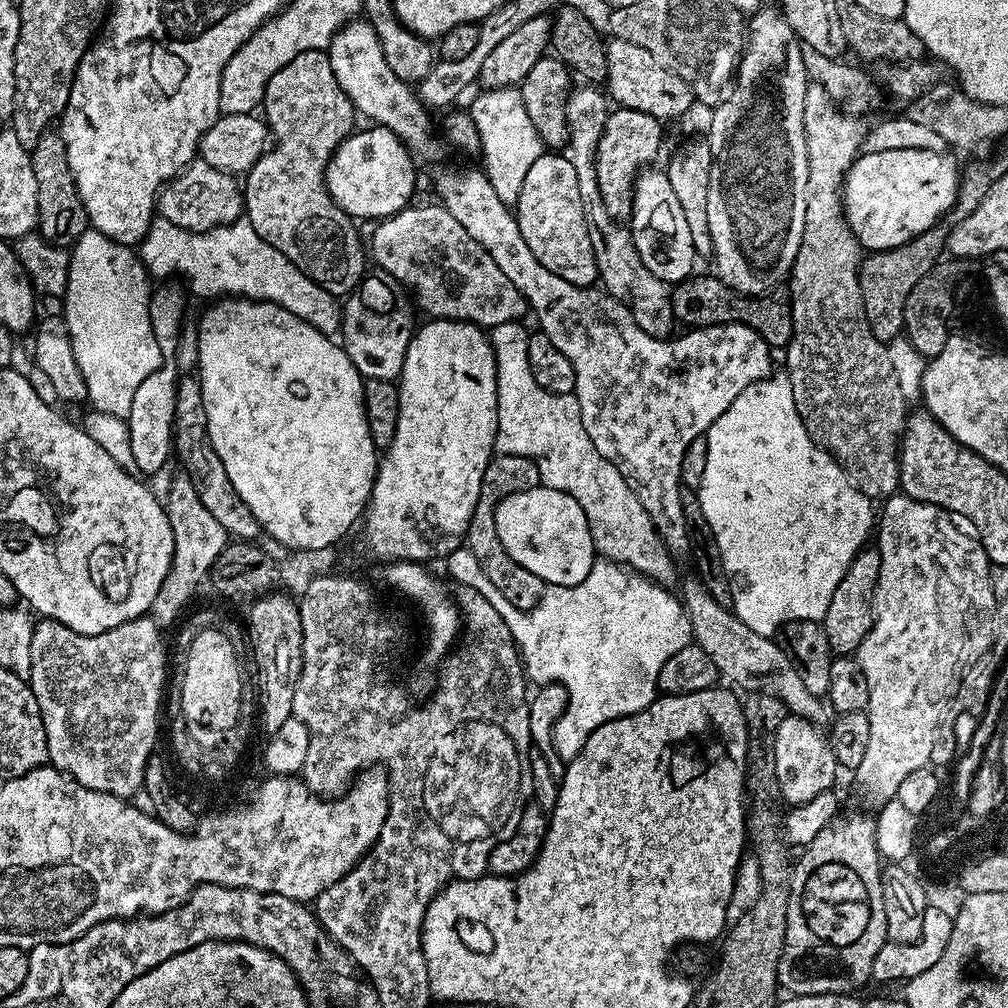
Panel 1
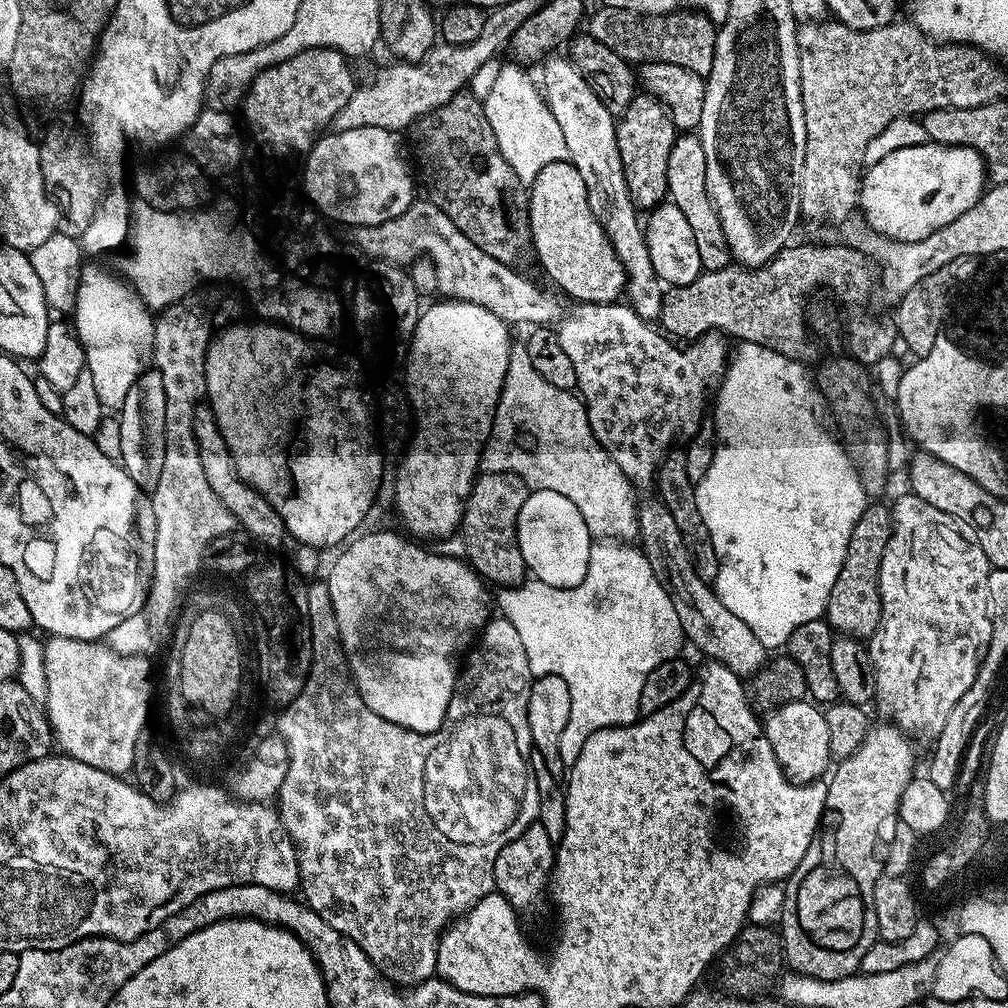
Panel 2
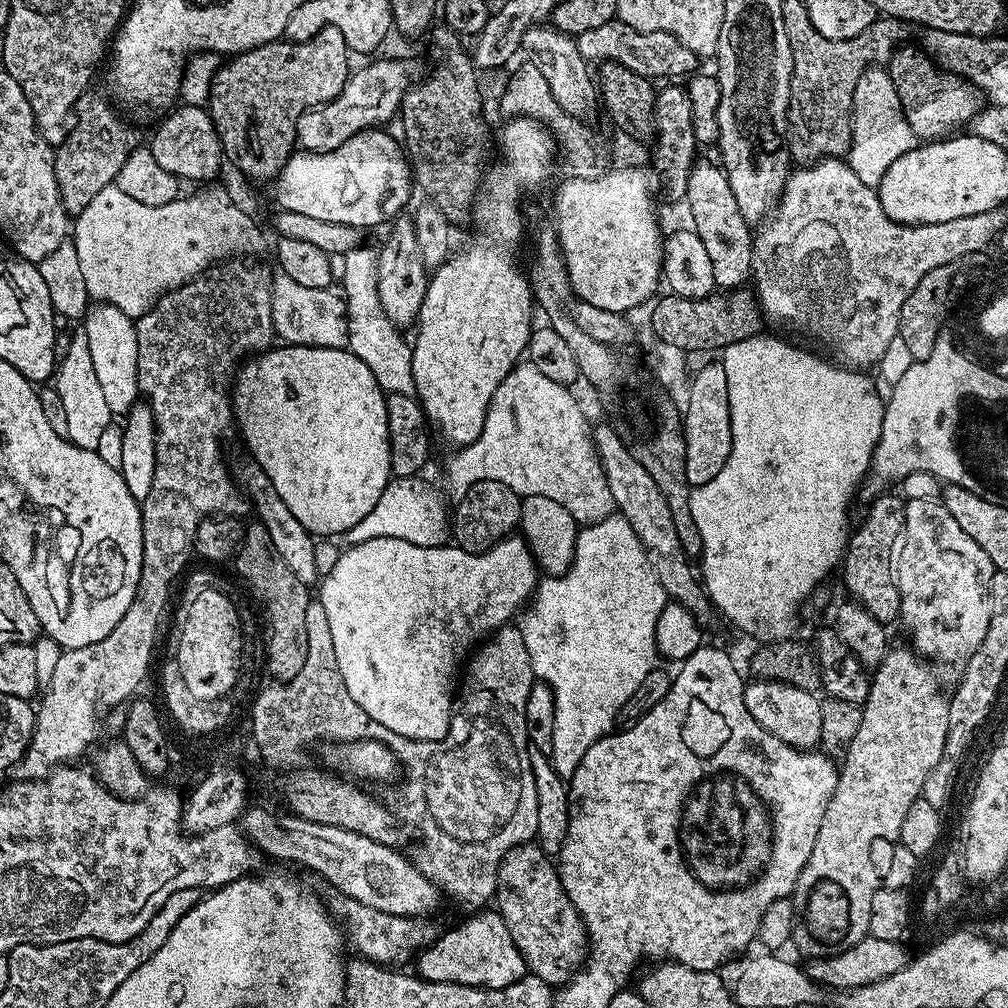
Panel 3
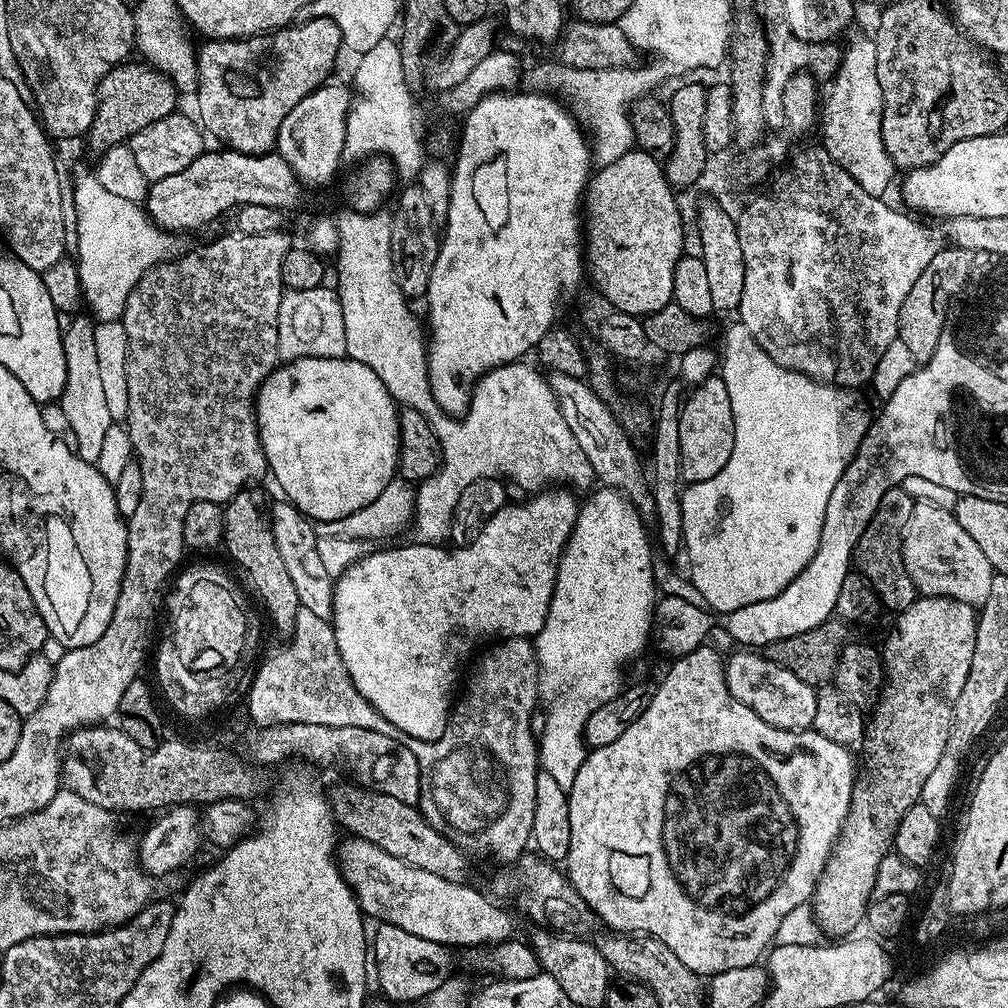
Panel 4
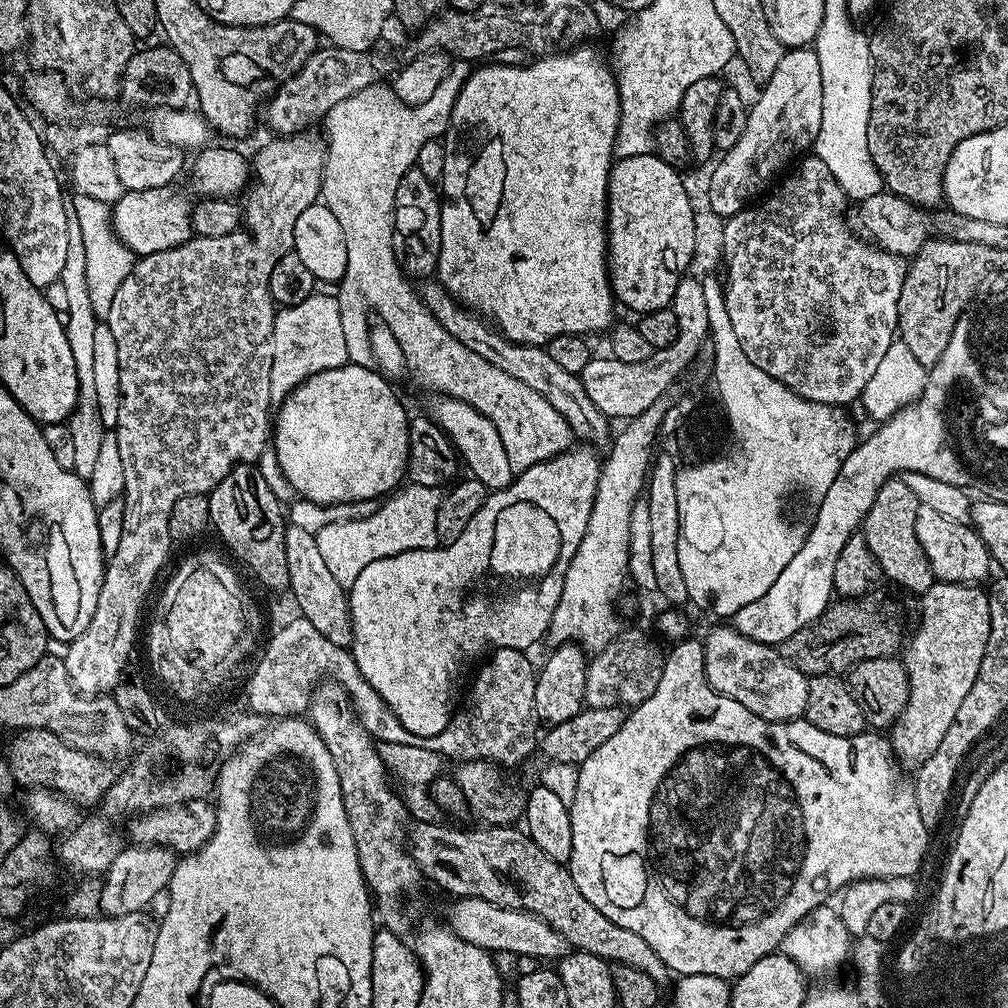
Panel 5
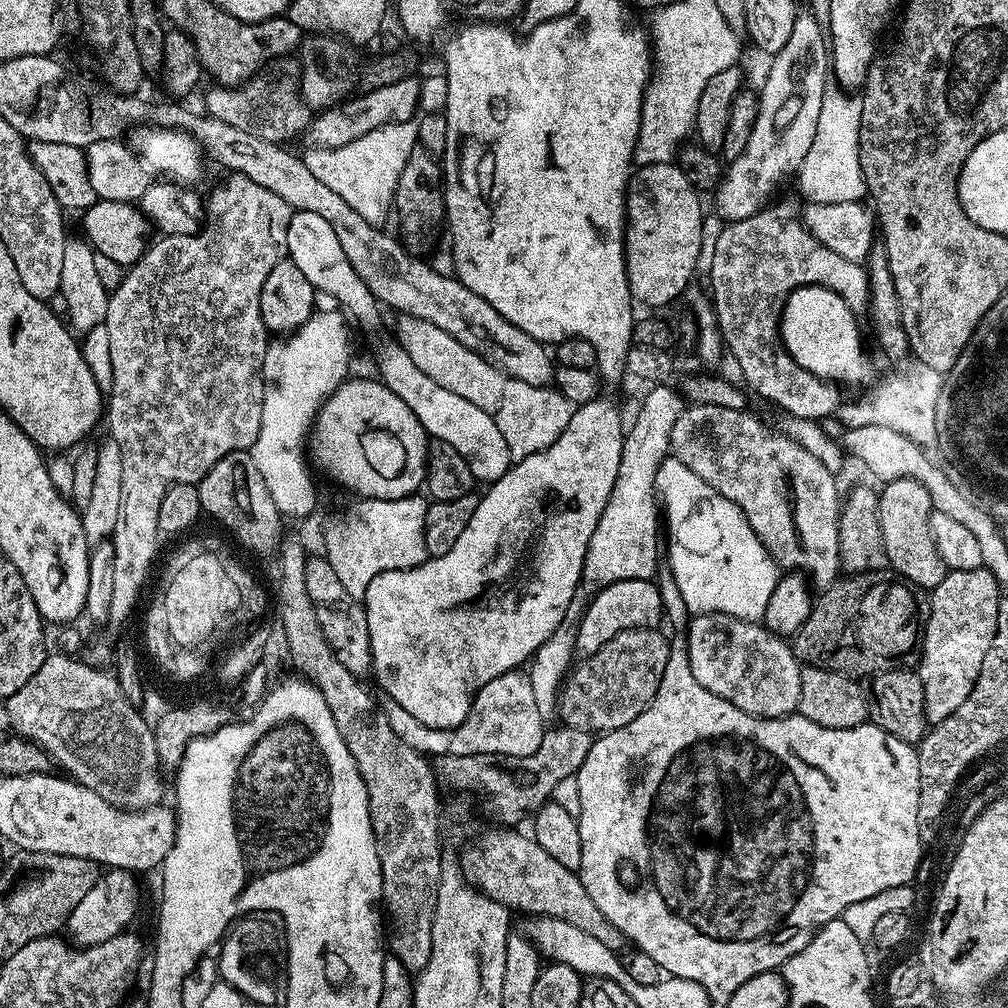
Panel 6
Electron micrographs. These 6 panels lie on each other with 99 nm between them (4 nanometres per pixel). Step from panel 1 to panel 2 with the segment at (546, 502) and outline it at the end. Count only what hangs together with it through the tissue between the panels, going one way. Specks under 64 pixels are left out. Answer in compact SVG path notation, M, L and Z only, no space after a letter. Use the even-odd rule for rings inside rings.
M533 489L519 510L516 540L529 573L537 580L560 589L578 586L586 576L594 543L576 504L552 490Z

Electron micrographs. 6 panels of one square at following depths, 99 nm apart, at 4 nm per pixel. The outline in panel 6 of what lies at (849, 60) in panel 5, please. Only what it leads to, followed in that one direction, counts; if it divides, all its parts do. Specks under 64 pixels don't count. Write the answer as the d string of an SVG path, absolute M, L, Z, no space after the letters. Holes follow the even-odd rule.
M832 86L822 98L822 114L818 114L818 130L814 142L798 173L800 192L805 201L814 204L863 201L868 187L858 158L858 130L860 129L860 102L855 95Z

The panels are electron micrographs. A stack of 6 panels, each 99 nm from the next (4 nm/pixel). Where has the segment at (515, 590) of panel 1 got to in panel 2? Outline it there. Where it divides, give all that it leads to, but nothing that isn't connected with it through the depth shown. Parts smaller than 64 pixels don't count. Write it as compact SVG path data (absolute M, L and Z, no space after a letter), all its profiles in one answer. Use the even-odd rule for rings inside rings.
M485 472L477 475L472 492L462 514L458 535L465 540L467 563L489 585L507 590L516 588L529 579L530 573L516 540L516 522L519 510L526 502L530 489L513 472Z

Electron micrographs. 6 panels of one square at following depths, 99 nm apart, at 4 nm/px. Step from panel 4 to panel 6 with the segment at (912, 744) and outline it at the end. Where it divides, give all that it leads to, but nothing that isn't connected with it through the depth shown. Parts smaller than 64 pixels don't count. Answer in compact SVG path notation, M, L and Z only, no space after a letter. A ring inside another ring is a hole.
M986 567L974 570L949 570L946 578L930 592L928 620L924 623L924 643L920 645L918 671L924 695L924 717L929 725L942 722L966 702L986 653L998 630L998 602L1002 595L1000 583Z

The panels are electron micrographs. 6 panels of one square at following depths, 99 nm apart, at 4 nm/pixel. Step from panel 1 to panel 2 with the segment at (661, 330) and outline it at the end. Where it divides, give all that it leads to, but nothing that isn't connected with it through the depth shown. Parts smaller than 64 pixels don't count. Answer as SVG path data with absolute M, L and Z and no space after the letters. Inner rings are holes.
M556 54L545 59L542 67L544 100L554 114L554 122L558 122L560 138L566 142L567 159L578 170L578 174L582 174L582 182L586 182L586 194L590 198L590 210L594 218L598 218L610 246L614 246L618 262L622 262L624 273L628 276L627 303L643 320L659 321L665 289L656 275L654 262L650 262L645 229L642 220L636 217L637 206L630 198L630 190L626 190L626 176L622 170L622 158L618 154L617 117L603 105L570 59Z

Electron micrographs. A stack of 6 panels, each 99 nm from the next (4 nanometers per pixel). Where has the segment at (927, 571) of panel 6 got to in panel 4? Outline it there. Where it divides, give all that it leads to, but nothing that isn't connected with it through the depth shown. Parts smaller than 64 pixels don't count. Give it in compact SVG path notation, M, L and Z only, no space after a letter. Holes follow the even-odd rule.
M902 486L886 490L878 502L878 510L874 518L870 518L870 526L862 530L862 538L856 543L854 557L855 567L868 579L870 586L876 591L876 597L885 609L892 614L905 612L918 599L918 593L910 574L904 565L904 555L900 549L900 537L906 521L910 518L910 510L914 510L916 501Z

